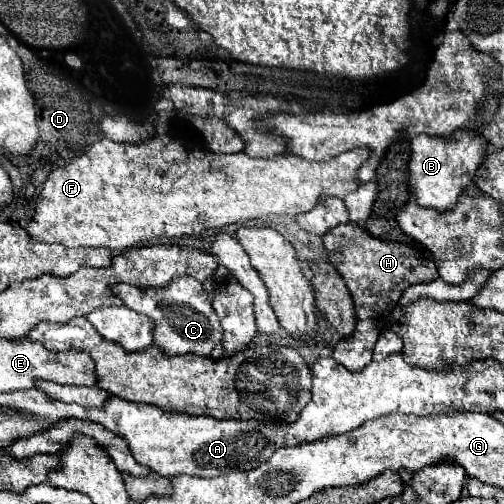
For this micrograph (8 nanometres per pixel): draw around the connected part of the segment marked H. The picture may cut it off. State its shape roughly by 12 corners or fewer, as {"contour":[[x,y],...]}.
{"contour":[[353,221],[327,231],[357,325],[333,359],[359,371],[401,293],[439,277],[423,245]]}

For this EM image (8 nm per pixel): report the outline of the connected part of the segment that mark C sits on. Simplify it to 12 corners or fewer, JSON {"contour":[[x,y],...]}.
{"contour":[[201,281],[115,285],[167,355],[209,357],[223,327]]}

